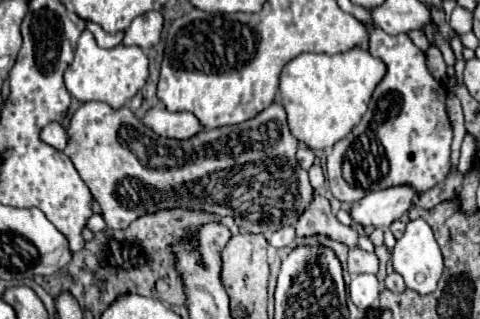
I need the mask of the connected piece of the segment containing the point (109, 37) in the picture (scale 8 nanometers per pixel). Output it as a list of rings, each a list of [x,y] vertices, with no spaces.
[[[88,22],[88,30],[96,36],[96,42],[98,42],[102,48],[116,48],[116,46],[122,44],[122,38],[124,38],[124,32],[108,34],[108,32],[104,32],[98,24],[92,24],[92,22]]]

